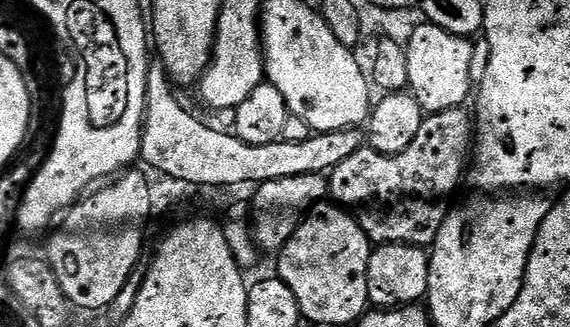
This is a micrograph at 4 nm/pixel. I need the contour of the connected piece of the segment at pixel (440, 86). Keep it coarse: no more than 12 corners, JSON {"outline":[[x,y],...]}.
{"outline":[[421,22],[408,88],[431,114],[473,91],[473,41]]}

